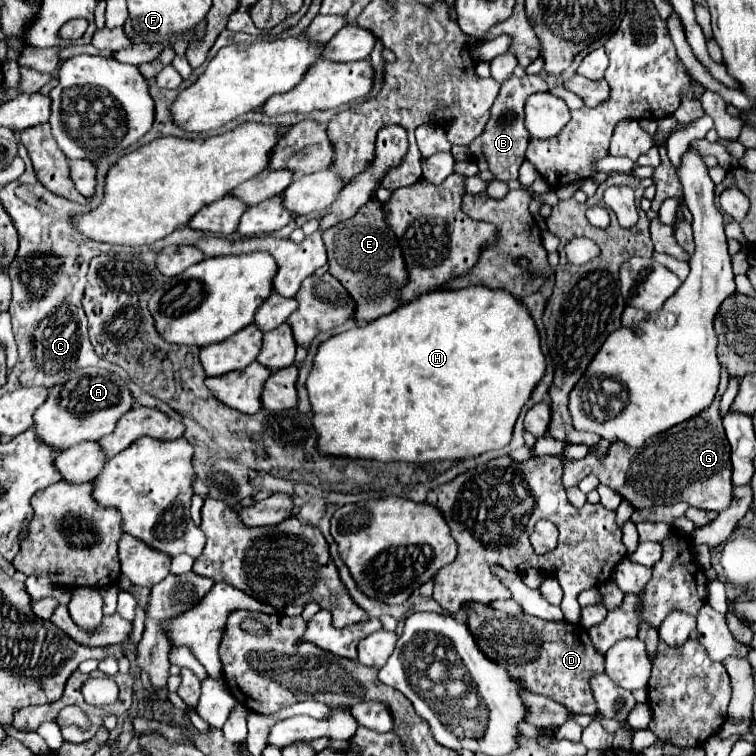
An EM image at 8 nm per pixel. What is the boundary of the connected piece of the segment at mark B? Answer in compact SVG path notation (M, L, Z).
M541 75L529 77L529 83L525 83L519 77L507 79L501 85L501 91L499 91L499 95L497 95L497 99L495 99L495 103L491 107L491 119L489 119L489 123L485 125L483 133L469 145L471 153L477 159L481 159L481 153L483 153L483 159L489 163L489 169L501 181L517 179L519 167L525 161L525 149L527 149L527 143L529 143L529 131L523 125L525 123L523 105L527 101L527 97L533 95L533 93L537 93L537 91L547 91L547 83L545 83L545 79Z

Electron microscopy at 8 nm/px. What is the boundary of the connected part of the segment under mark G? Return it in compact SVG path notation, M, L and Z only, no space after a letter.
M725 383L719 387L709 409L699 415L663 431L661 435L651 437L643 447L633 449L623 443L611 443L605 457L597 459L595 449L589 451L587 457L579 460L568 460L562 455L567 443L552 437L541 437L533 447L519 447L509 457L515 461L525 461L529 457L555 455L563 461L562 483L565 489L577 486L583 477L597 475L599 481L613 491L617 491L623 499L627 499L635 509L647 509L657 503L677 503L685 501L691 507L707 509L707 511L723 511L731 503L731 459L729 459L729 441L725 439L725 431L719 415L719 399L725 391Z

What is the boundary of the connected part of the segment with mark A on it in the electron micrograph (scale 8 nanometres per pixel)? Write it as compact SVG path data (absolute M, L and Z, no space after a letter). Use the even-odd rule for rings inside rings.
M85 367L69 373L67 381L49 389L47 401L35 411L37 439L55 451L65 451L83 441L99 441L115 429L117 419L133 407L133 397L117 373L101 367Z

